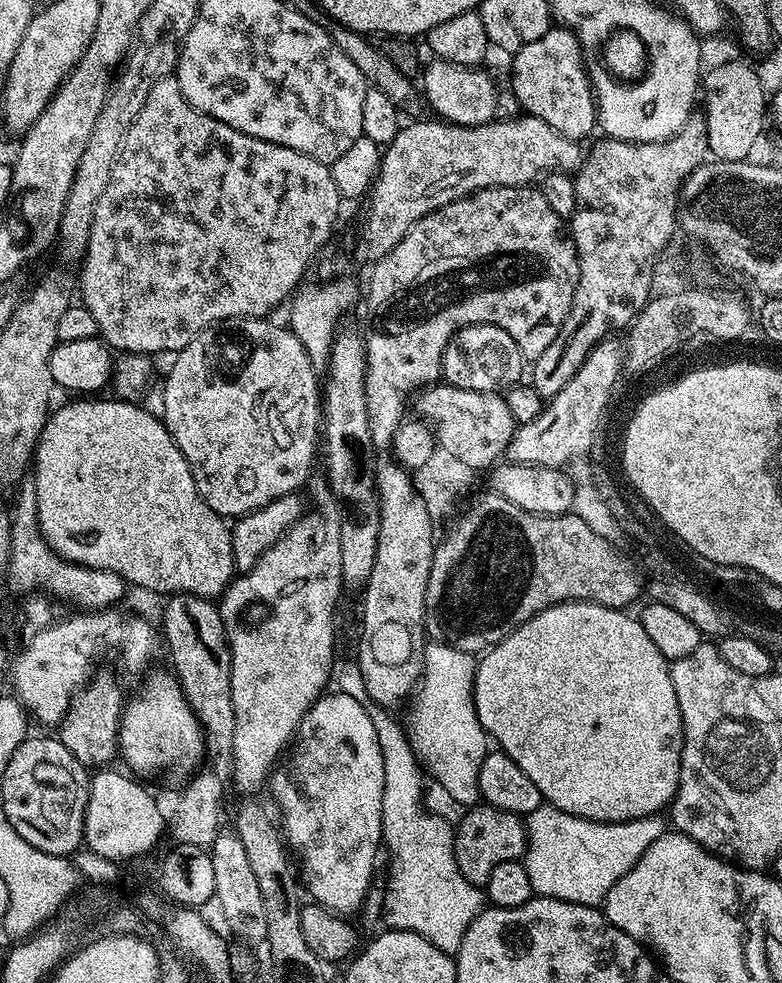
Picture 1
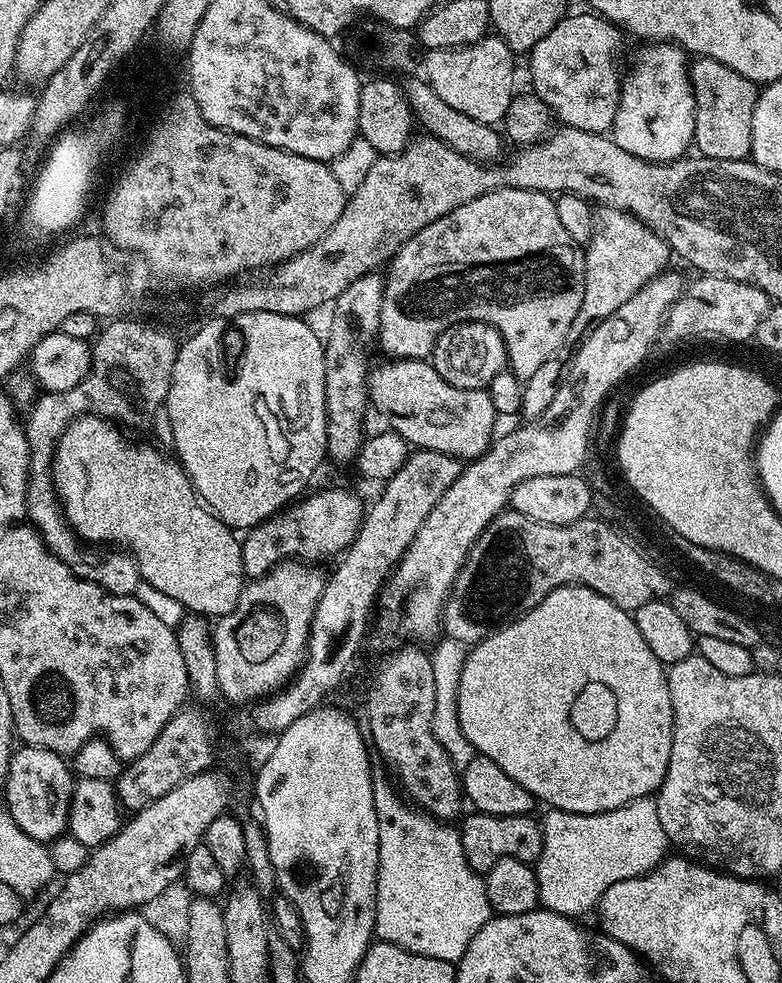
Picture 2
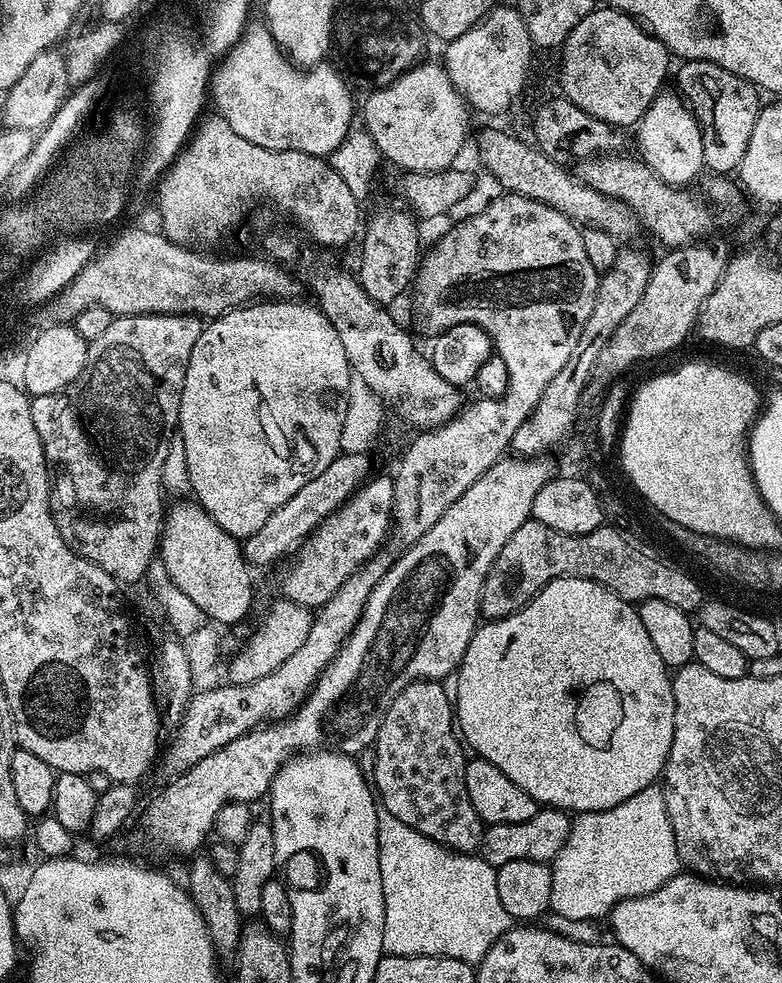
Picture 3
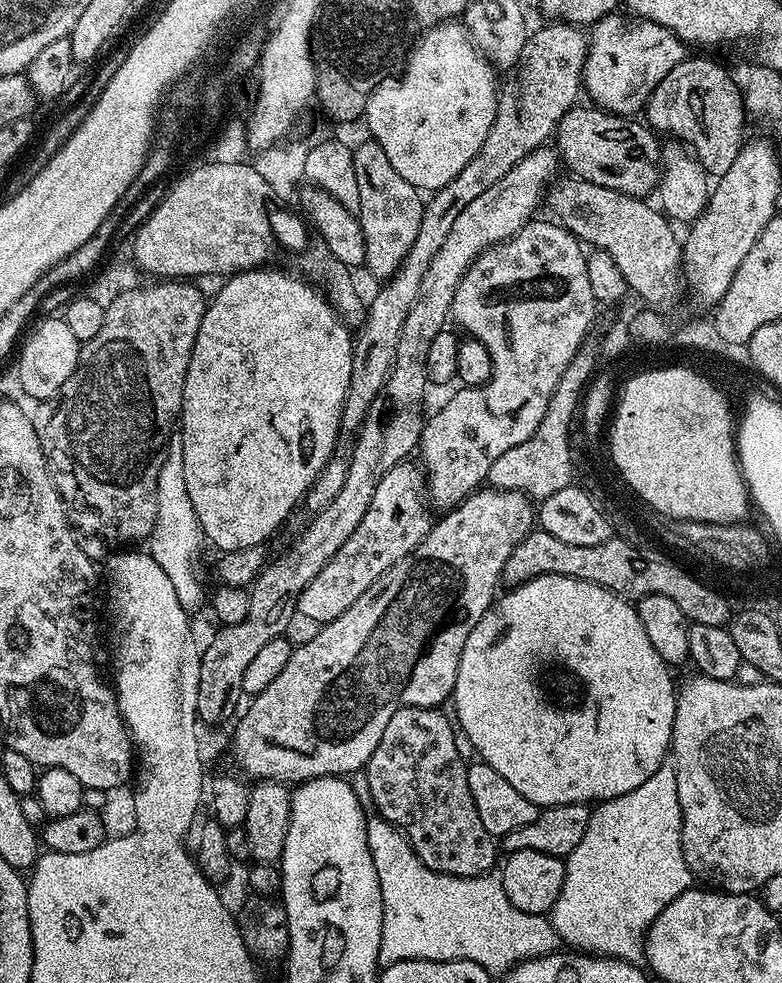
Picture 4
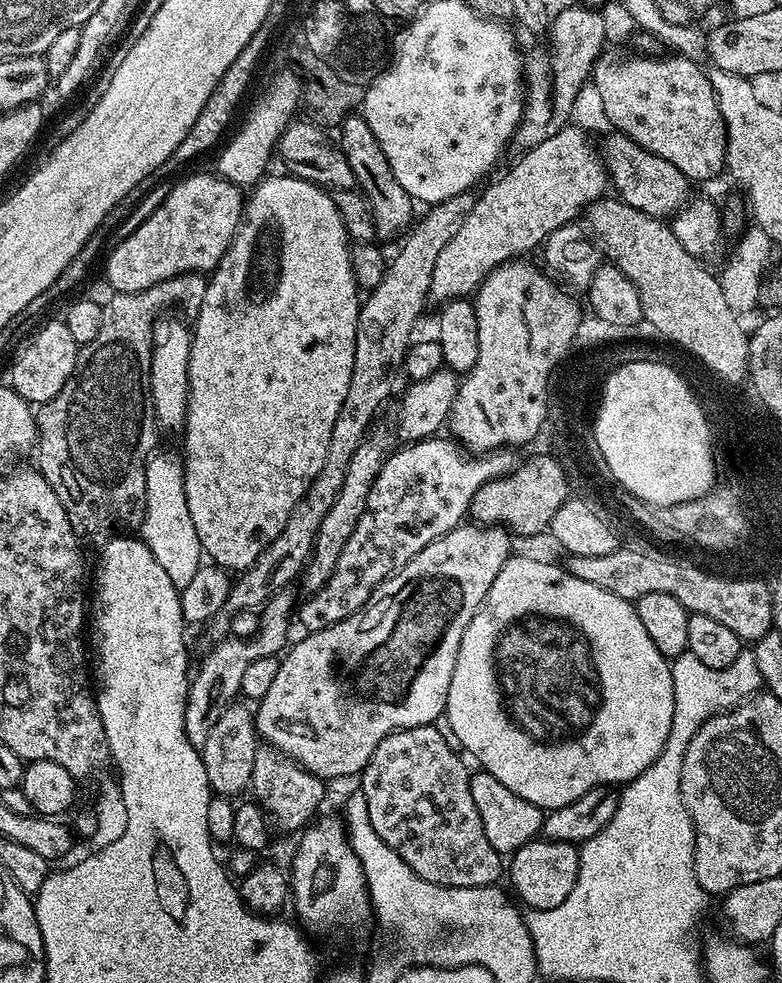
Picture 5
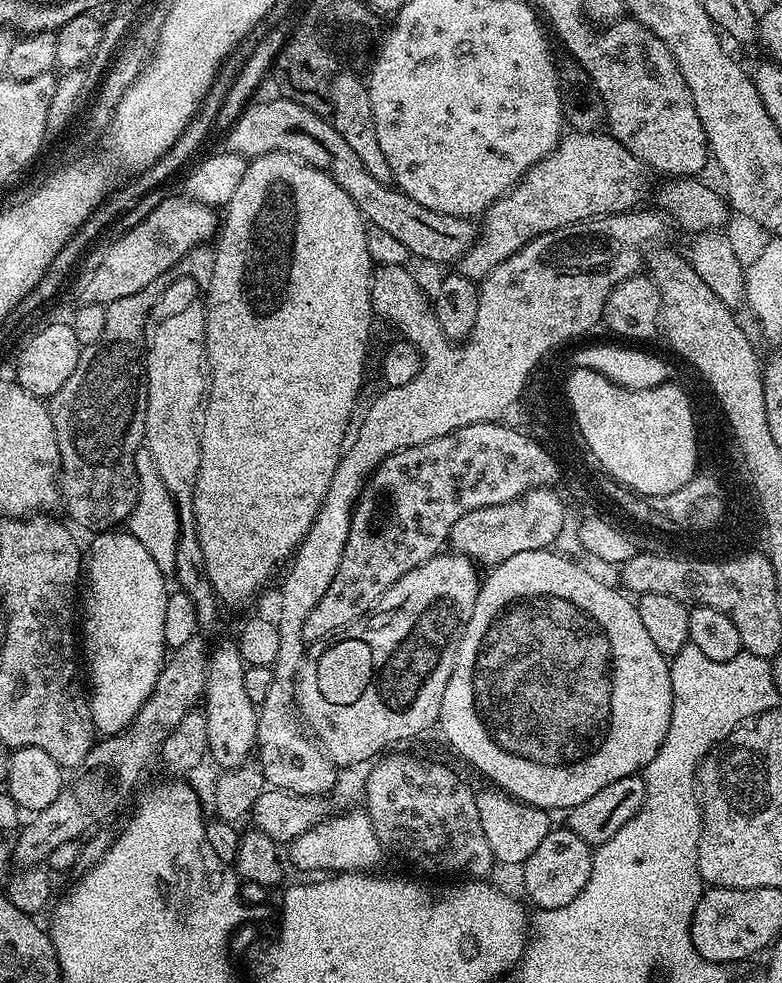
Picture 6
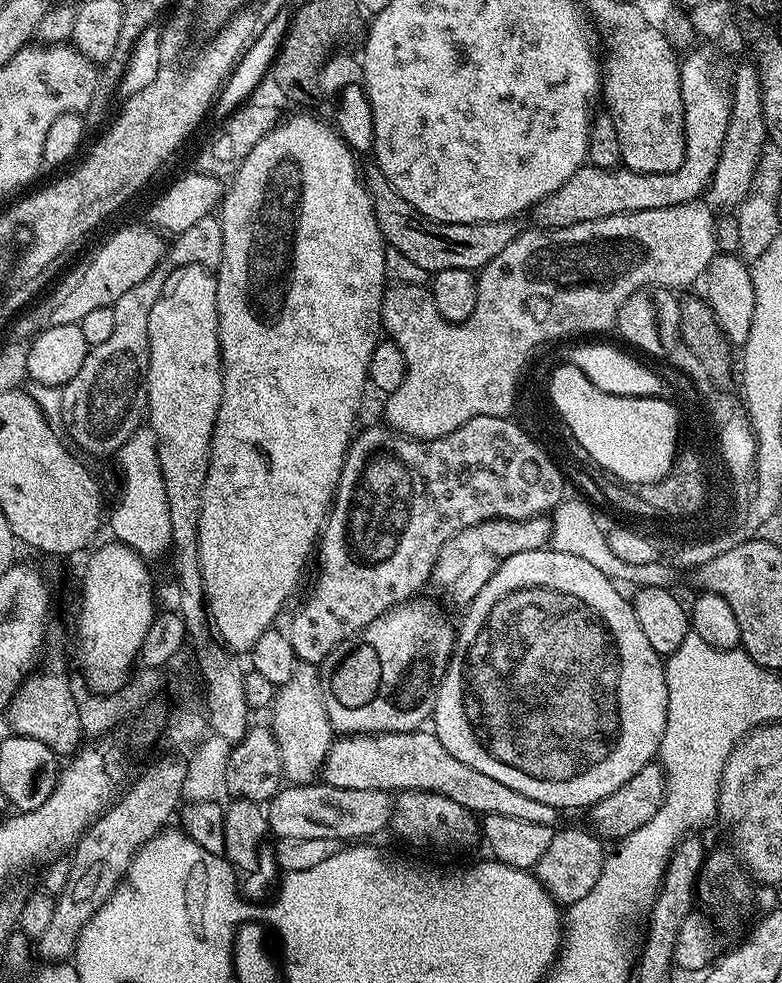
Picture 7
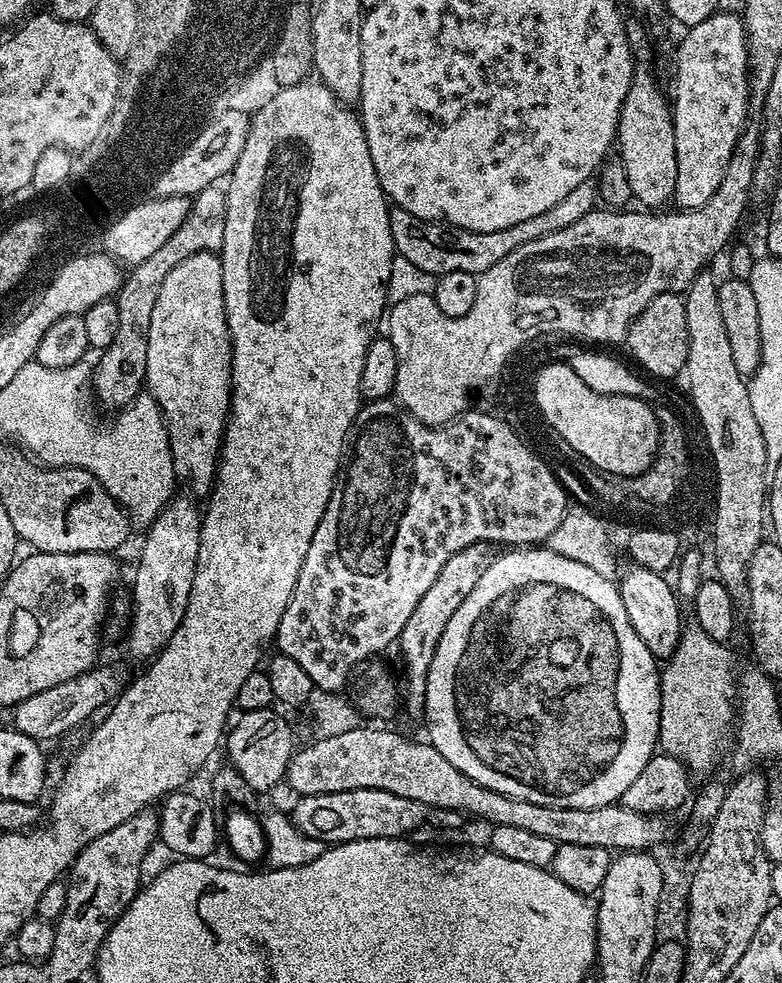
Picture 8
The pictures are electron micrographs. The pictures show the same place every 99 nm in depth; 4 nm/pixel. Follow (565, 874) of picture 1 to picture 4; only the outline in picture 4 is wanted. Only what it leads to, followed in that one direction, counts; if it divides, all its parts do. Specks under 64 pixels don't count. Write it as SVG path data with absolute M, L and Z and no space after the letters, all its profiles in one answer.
M666 762L654 774L650 774L650 778L646 782L642 782L642 786L638 786L638 790L630 790L630 794L622 794L618 798L599 801L592 808L592 817L586 826L586 834L582 834L582 842L578 842L578 846L574 846L574 850L564 860L564 869L566 878L562 882L562 894L558 898L558 902L554 902L550 913L553 928L560 936L561 941L569 949L577 952L593 956L614 956L618 960L628 960L632 964L640 964L645 959L644 937L647 936L648 928L654 922L654 918L658 918L658 914L662 914L662 910L666 910L666 906L670 906L670 902L674 902L674 898L678 898L678 894L682 894L694 884L692 871L688 869L688 863L682 854L682 810L678 806L678 778L675 767Z

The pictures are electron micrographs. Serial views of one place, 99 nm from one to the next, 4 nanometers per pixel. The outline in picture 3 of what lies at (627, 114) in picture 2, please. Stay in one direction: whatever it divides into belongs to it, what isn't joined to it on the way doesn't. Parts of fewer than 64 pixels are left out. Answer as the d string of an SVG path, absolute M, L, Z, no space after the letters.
M661 91L657 95L652 104L649 105L640 123L635 125L636 140L640 143L642 159L645 164L649 164L653 172L660 180L664 180L667 184L677 186L688 186L697 179L699 172L705 171L704 151L702 150L702 134L700 133L700 124L696 121L696 115L692 113L691 108L684 103L683 99L675 91Z

